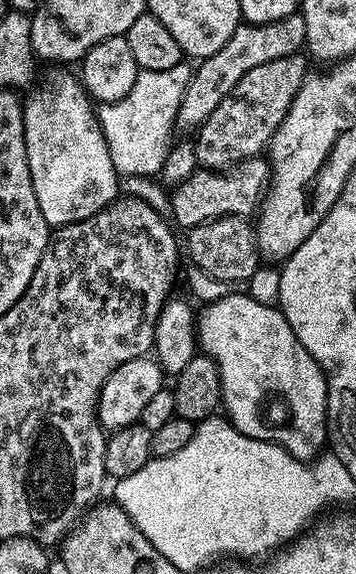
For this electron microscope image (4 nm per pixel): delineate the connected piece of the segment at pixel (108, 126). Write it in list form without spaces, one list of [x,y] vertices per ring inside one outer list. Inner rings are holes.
[[[183,63],[168,67],[166,71],[139,72],[136,83],[132,83],[132,91],[119,101],[112,101],[101,106],[96,116],[102,127],[102,137],[110,152],[115,173],[122,175],[122,149],[146,149],[146,145],[156,147],[154,137],[160,131],[170,131],[176,123],[180,99],[184,99],[186,84],[190,82],[191,66]]]

